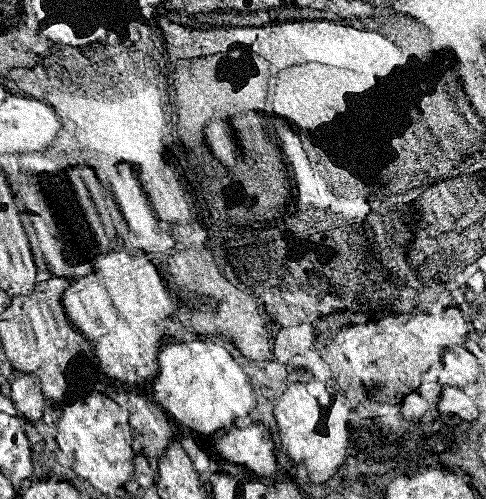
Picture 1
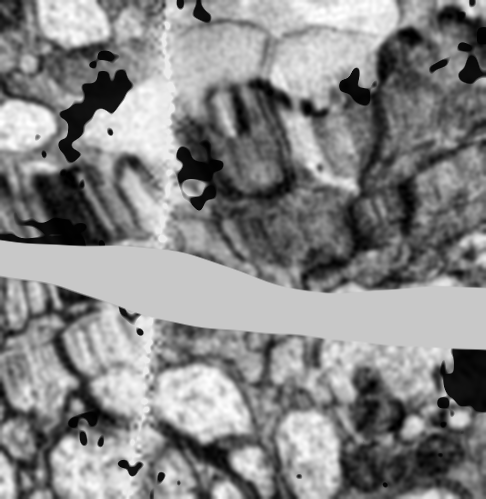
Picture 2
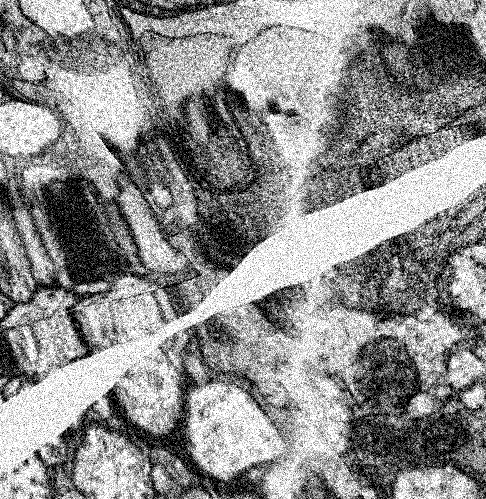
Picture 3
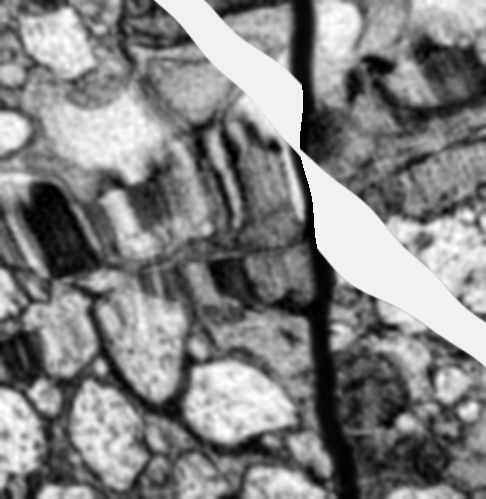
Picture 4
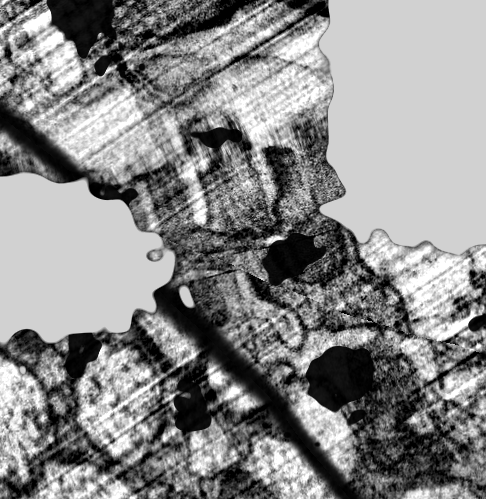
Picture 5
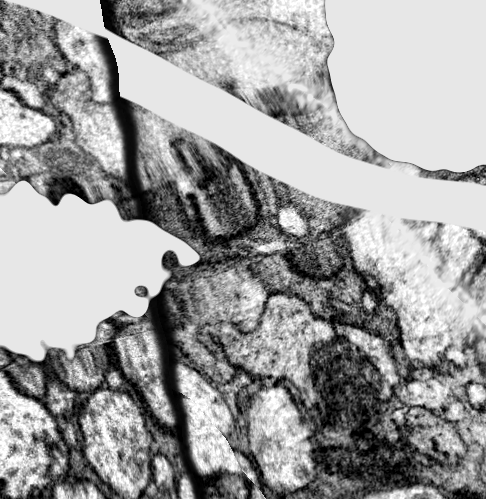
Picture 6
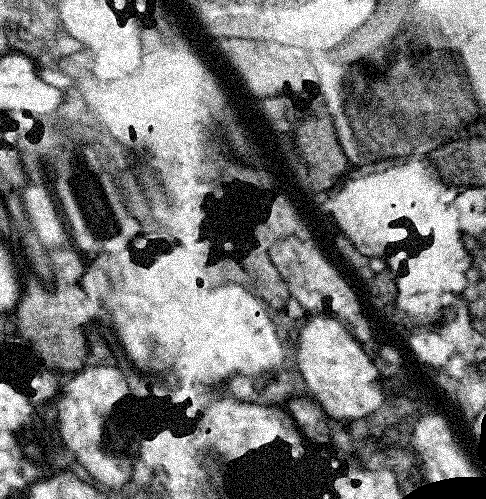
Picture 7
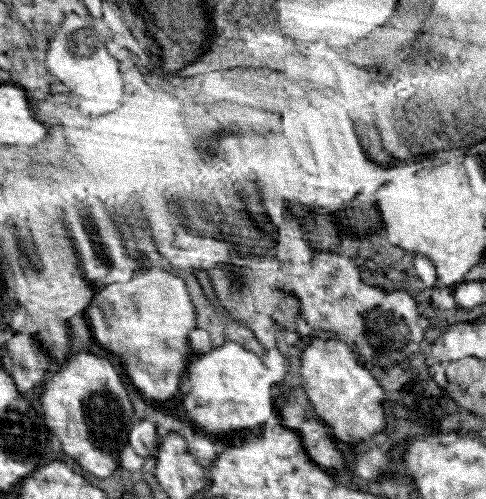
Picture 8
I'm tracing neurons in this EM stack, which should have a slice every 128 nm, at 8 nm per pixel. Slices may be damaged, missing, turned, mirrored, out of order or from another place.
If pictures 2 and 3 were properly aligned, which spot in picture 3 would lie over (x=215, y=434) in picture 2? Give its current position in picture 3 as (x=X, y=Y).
(x=238, y=467)

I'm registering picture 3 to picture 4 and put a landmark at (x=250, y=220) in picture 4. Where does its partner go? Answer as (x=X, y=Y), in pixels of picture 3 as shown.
(x=241, y=183)

